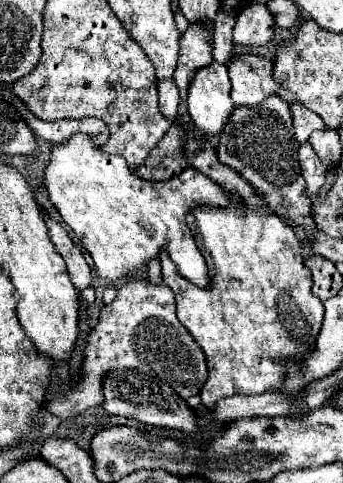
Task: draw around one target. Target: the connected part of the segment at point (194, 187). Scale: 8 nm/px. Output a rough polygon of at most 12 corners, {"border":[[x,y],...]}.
{"border":[[88,135],[56,145],[52,205],[108,283],[160,251],[200,289],[190,209],[230,195],[186,167],[146,181]]}

